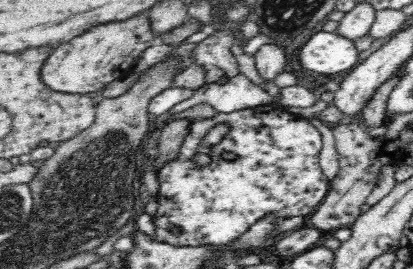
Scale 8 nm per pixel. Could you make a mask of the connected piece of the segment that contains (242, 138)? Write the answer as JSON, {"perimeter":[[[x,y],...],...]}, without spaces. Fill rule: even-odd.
{"perimeter":[[[278,104],[240,109],[229,115],[216,112],[211,117],[190,119],[188,133],[179,149],[179,159],[162,167],[157,173],[159,190],[156,200],[159,207],[153,217],[156,232],[161,241],[174,246],[226,246],[238,241],[244,233],[250,231],[252,225],[266,217],[273,217],[276,225],[296,215],[309,217],[326,197],[330,185],[330,180],[319,166],[322,146],[320,132],[313,125],[308,124],[304,117],[292,114]],[[220,121],[231,123],[230,134],[211,148],[200,146],[204,134]],[[198,153],[210,156],[212,163],[203,168],[196,166],[190,158]],[[224,153],[232,153],[236,159],[225,159]]]}

